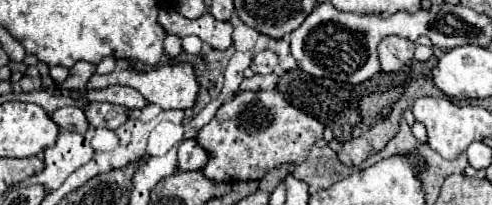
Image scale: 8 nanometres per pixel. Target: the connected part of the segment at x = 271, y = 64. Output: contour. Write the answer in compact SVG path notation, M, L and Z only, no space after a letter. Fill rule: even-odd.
M261 51L261 53L253 59L251 69L253 69L253 73L263 73L263 75L267 75L267 73L273 73L273 71L277 69L277 65L279 65L279 57L277 57L273 51Z

